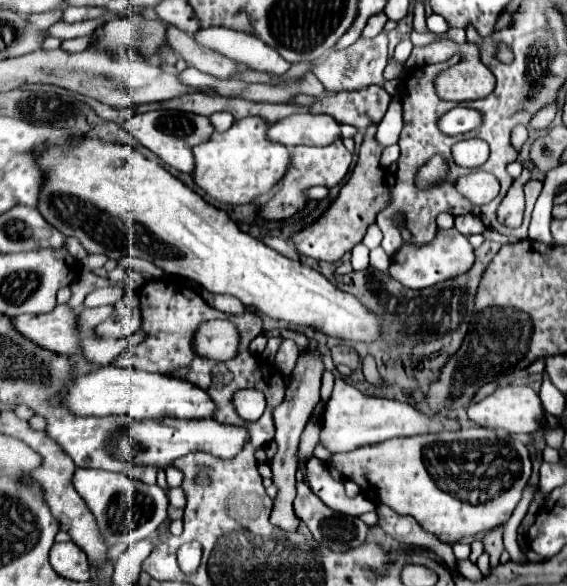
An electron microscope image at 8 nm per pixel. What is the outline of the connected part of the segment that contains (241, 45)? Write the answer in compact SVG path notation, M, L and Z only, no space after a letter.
M207 27L195 33L195 41L257 71L283 75L291 67L275 49L267 47L259 37L245 31L235 31L227 27Z

